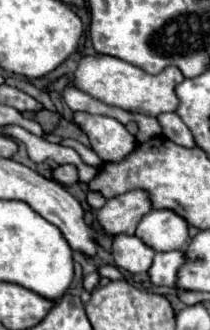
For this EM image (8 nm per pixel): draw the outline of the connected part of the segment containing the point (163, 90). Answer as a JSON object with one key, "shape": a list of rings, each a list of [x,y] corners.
{"shape":[[[83,55],[75,73],[73,73],[73,87],[107,103],[113,107],[121,107],[131,113],[141,113],[141,115],[159,115],[167,111],[175,111],[179,105],[179,99],[175,97],[175,85],[183,81],[183,73],[175,67],[163,69],[159,75],[149,75],[143,69],[121,61],[111,55]]]}

